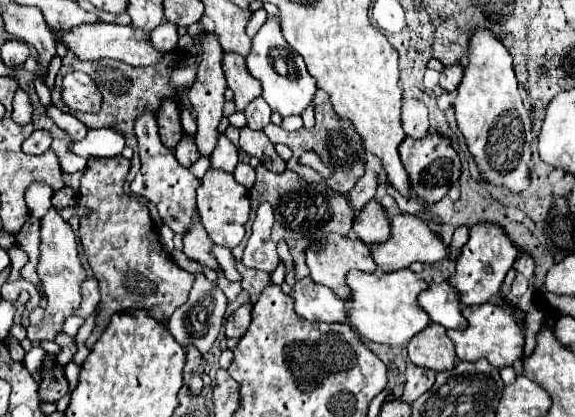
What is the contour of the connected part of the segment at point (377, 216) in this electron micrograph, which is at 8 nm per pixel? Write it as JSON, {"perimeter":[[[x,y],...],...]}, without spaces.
{"perimeter":[[[371,199],[355,217],[353,233],[367,245],[385,243],[391,237],[391,219],[385,207]]]}

